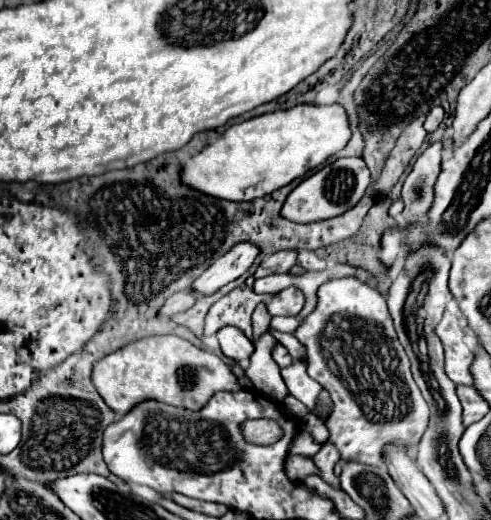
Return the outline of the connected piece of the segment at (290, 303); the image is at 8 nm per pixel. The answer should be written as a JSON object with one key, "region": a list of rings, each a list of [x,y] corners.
{"region":[[[285,288],[275,294],[267,304],[267,312],[271,316],[297,316],[305,306],[305,296],[297,288]]]}

